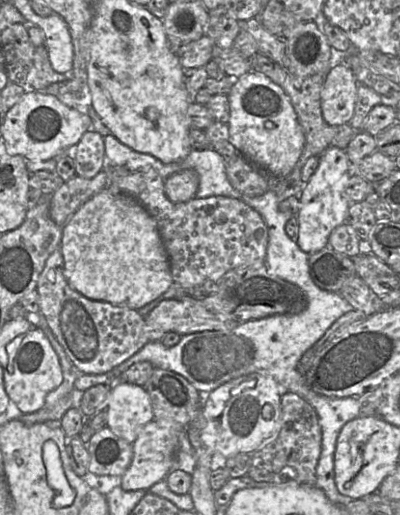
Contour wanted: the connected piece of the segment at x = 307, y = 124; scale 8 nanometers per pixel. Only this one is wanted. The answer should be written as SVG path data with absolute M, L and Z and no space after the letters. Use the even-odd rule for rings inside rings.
M275 64L275 70L277 71L277 84L284 90L284 92L289 96L292 106L297 115L297 120L301 125L304 135L305 135L305 145L303 152L295 165L293 171L288 177L284 179L288 180L286 188L283 189L283 192L290 186L296 185L301 181L301 173L302 169L306 163L306 161L312 156L320 156L327 148L329 147L338 147L343 149L346 152L346 149L350 143L350 141L355 137L359 130L354 129L350 126L350 124L343 124L339 126L329 125L322 116L322 108L321 108L321 91L323 87L323 83L325 80L325 73L317 73L308 77L295 77L291 75L286 69L283 69L280 65Z

